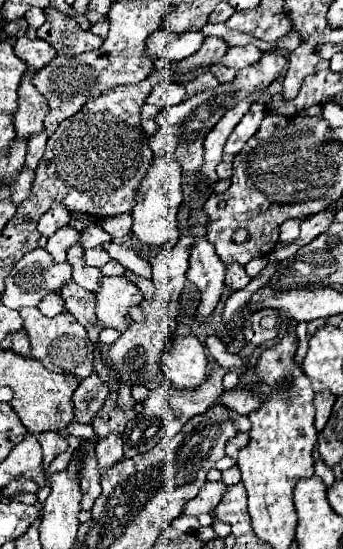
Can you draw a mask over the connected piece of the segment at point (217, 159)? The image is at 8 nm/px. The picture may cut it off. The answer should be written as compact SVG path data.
M256 92L256 96L248 96L248 100L242 100L240 104L236 104L232 110L228 110L220 122L208 132L206 136L206 142L204 142L204 150L206 150L206 156L204 156L204 164L202 164L202 170L200 174L208 176L208 180L214 184L218 180L216 176L216 166L222 162L222 150L224 150L224 144L228 140L228 136L232 134L234 126L240 122L240 118L248 112L250 104L258 100L262 92Z

